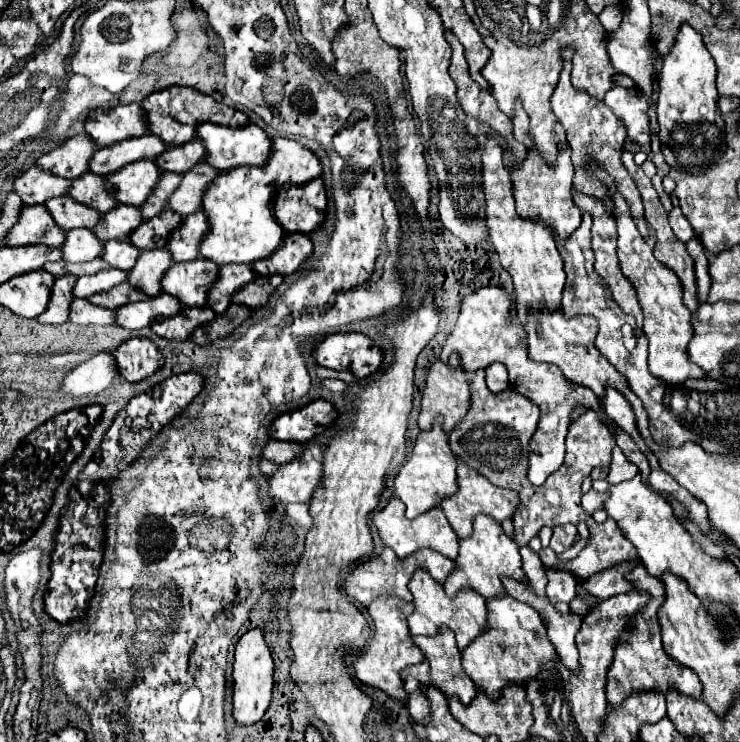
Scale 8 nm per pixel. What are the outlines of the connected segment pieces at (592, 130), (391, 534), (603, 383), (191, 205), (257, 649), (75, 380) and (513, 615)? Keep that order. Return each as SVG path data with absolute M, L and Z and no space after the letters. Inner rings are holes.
M566 49L562 53L562 57L564 57L564 69L562 69L560 81L558 81L558 85L556 85L556 89L554 89L552 97L550 97L550 103L552 103L554 115L558 117L558 121L562 123L562 127L566 129L566 139L568 139L568 143L572 147L572 163L576 167L576 173L574 173L574 191L580 191L580 193L598 197L600 201L604 201L604 205L610 211L610 215L614 215L614 203L612 203L610 191L596 177L590 175L588 161L596 161L600 165L600 169L604 169L612 177L612 181L616 185L616 191L626 199L626 203L630 207L632 219L638 225L640 235L648 239L648 227L646 227L646 219L644 219L644 207L642 207L640 191L636 189L636 183L632 181L630 173L626 171L626 167L620 161L620 155L622 155L622 149L624 149L624 141L626 141L624 123L620 119L616 119L616 115L602 101L592 101L592 97L588 97L588 93L580 93L580 91L576 91L572 87L572 83L570 83L572 49Z
M390 499L388 505L378 511L374 515L374 525L378 527L378 535L382 537L382 541L386 543L386 547L394 549L398 557L406 559L410 557L412 553L420 551L420 549L434 549L434 551L440 551L442 555L450 557L450 559L456 559L458 557L458 547L460 547L460 541L458 541L458 535L454 533L454 529L450 527L444 511L440 507L432 509L432 513L424 515L424 517L416 517L416 519L406 519L404 517L404 507L402 507L402 501L400 499Z
M556 309L552 313L544 311L540 317L530 317L530 321L526 323L526 333L528 333L528 355L534 361L556 365L568 381L572 381L576 385L582 385L582 387L590 387L598 397L606 395L606 387L614 387L632 405L632 391L628 389L626 379L602 357L602 353L594 345L596 321L592 317L588 317L588 315L564 317L562 309ZM536 325L542 327L542 337L540 339L538 339L538 333L536 333Z
M208 163L196 165L196 169L190 169L188 173L184 173L180 187L176 189L176 193L172 193L172 201L168 201L170 207L172 207L172 211L180 213L182 217L200 211L206 187L218 175L220 175L220 171L214 169L214 167L210 167Z
M250 629L246 631L234 651L234 667L232 667L232 679L234 679L234 719L242 725L252 725L260 721L270 707L272 701L272 687L274 687L274 661L270 657L270 649L264 641L262 629Z
M112 351L98 353L96 357L80 363L74 371L70 371L64 377L62 391L72 395L88 395L88 393L100 393L112 385L112 381L118 377L116 369L116 357Z
M496 597L488 601L488 619L488 631L462 651L462 667L478 689L482 689L492 701L498 701L504 687L528 683L540 673L544 663L556 661L558 657L546 637L540 615L530 605L512 597Z

